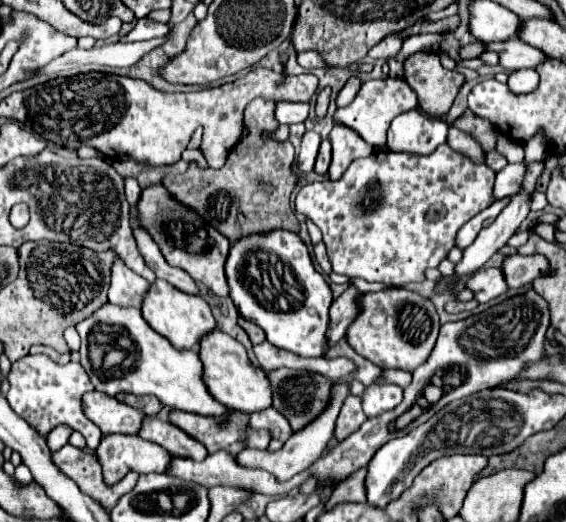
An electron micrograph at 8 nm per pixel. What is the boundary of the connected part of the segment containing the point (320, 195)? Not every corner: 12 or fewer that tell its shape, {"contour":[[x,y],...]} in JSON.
{"contour":[[441,144],[375,150],[295,208],[333,272],[421,282],[493,202]]}

